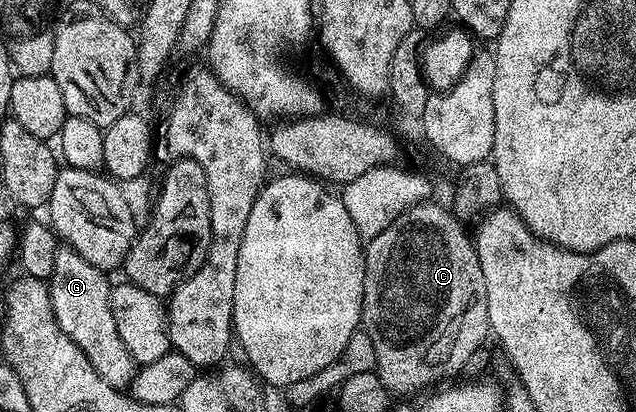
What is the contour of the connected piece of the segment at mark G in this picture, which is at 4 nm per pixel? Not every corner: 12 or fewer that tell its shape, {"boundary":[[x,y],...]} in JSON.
{"boundary":[[71,247],[50,292],[62,331],[110,387],[136,377],[105,270]]}

